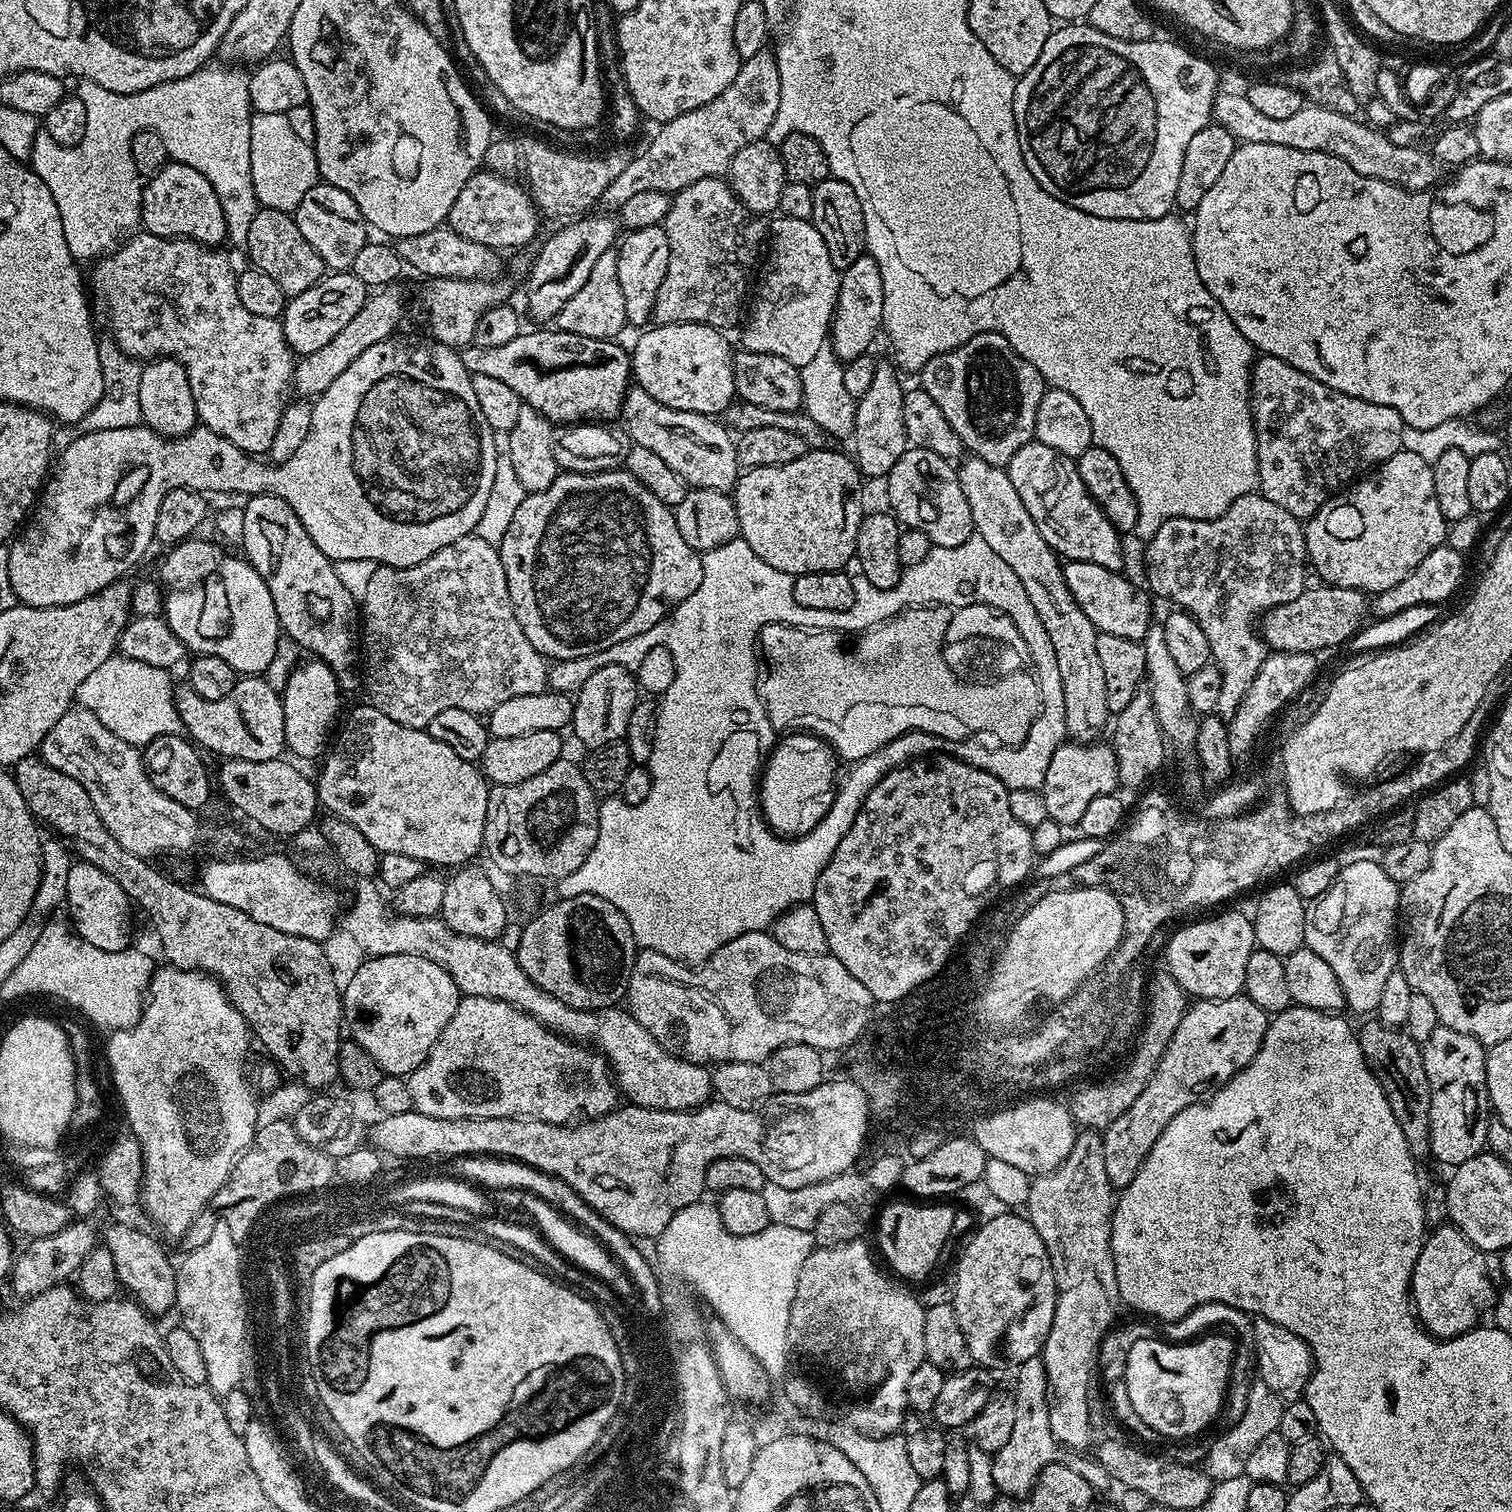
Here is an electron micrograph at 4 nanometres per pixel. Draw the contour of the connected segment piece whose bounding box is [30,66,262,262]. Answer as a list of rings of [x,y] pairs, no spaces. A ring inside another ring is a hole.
[[[228,66],[212,67],[134,94],[114,94],[98,86],[98,82],[80,80],[78,97],[86,106],[86,134],[82,140],[71,148],[54,142],[45,131],[37,131],[30,168],[38,174],[38,178],[42,178],[42,182],[46,182],[46,190],[50,190],[54,197],[62,218],[62,234],[66,234],[66,246],[70,246],[70,254],[76,261],[99,260],[133,231],[131,222],[124,220],[124,204],[138,196],[138,173],[132,157],[132,139],[144,128],[154,130],[162,137],[162,142],[166,142],[168,147],[168,155],[175,163],[194,166],[198,174],[212,183],[214,194],[218,194],[218,202],[222,202],[227,239],[230,244],[232,240],[234,247],[247,249],[250,222],[254,222],[254,214],[262,207],[254,194],[254,182],[250,178],[250,122],[254,113],[248,89],[249,73],[231,72]]]

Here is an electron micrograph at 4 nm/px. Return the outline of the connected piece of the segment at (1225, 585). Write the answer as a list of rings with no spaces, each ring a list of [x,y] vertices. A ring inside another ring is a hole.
[[[1254,491],[1238,498],[1221,516],[1212,520],[1170,518],[1162,522],[1147,541],[1147,587],[1162,599],[1173,600],[1176,603],[1173,605],[1189,612],[1198,626],[1202,626],[1202,634],[1206,634],[1206,642],[1210,642],[1212,660],[1221,672],[1221,689],[1214,712],[1225,722],[1234,718],[1242,698],[1246,698],[1246,690],[1250,690],[1254,678],[1258,678],[1258,670],[1262,670],[1262,662],[1270,651],[1258,631],[1258,621],[1268,609],[1294,602],[1294,598],[1304,592],[1304,564],[1306,568],[1309,563],[1304,530],[1305,525],[1295,516],[1286,514],[1282,506]]]

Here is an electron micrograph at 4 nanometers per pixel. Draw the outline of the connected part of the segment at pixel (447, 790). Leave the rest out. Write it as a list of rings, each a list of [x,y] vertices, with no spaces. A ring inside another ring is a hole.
[[[363,702],[344,720],[344,729],[335,737],[330,751],[323,757],[324,769],[320,772],[320,780],[315,781],[318,800],[321,805],[329,808],[328,812],[348,821],[365,835],[365,838],[376,848],[378,853],[393,852],[394,854],[410,854],[410,858],[418,858],[425,865],[452,864],[451,866],[464,866],[476,855],[481,855],[484,846],[484,827],[486,826],[486,802],[488,801],[488,789],[490,787],[484,778],[483,771],[473,761],[458,758],[450,746],[438,742],[430,733],[422,728],[411,728],[394,722],[394,718],[386,718],[382,710],[378,710],[371,702]]]

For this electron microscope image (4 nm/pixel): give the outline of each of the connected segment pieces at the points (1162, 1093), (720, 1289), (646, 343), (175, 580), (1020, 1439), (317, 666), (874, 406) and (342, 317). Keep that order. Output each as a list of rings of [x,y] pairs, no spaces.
[[[1241,994],[1225,1000],[1197,999],[1193,1004],[1196,1005],[1193,1008],[1191,1005],[1178,1022],[1166,1055],[1158,1065],[1159,1071],[1169,1072],[1172,1077],[1163,1080],[1160,1074],[1153,1075],[1142,1094],[1138,1094],[1134,1106],[1130,1106],[1132,1116],[1128,1116],[1128,1128],[1132,1128],[1132,1136],[1120,1140],[1116,1128],[1103,1129],[1106,1174],[1113,1189],[1122,1190],[1132,1181],[1140,1163],[1152,1149],[1156,1135],[1167,1126],[1170,1118],[1174,1118],[1174,1114],[1211,1097],[1217,1085],[1232,1079],[1256,1057],[1260,1043],[1264,1041],[1269,1013],[1254,1006],[1248,996]]]
[[[697,1202],[678,1210],[670,1218],[666,1230],[655,1241],[656,1252],[664,1263],[664,1268],[677,1281],[684,1281],[694,1286],[697,1297],[704,1300],[716,1311],[715,1319],[731,1334],[732,1339],[741,1344],[763,1366],[770,1366],[775,1360],[784,1360],[790,1353],[788,1342],[788,1323],[790,1310],[796,1297],[798,1274],[810,1258],[813,1233],[806,1229],[796,1230],[793,1227],[770,1223],[766,1230],[758,1230],[758,1234],[735,1236],[722,1226],[722,1218],[718,1214],[715,1203]]]
[[[700,324],[659,325],[649,327],[644,331],[648,330],[649,332],[642,333],[637,338],[636,345],[630,348],[635,383],[642,390],[646,390],[646,394],[650,394],[650,398],[654,398],[674,410],[697,412],[711,417],[724,414],[736,396],[734,370],[732,369],[734,348],[728,345],[728,340],[724,337],[727,335],[719,328]]]
[[[189,538],[181,544],[169,547],[160,564],[159,583],[168,587],[168,593],[165,591],[162,596],[162,612],[170,630],[178,634],[189,653],[222,658],[237,674],[264,674],[282,641],[282,629],[274,610],[274,598],[270,598],[266,582],[253,570],[247,559],[239,555],[227,556],[219,543],[211,544],[208,540],[200,539]]]
[[[1043,1359],[1022,1362],[1020,1367],[1015,1369],[1014,1376],[1016,1389],[1011,1389],[1010,1392],[1016,1403],[1014,1431],[1010,1433],[1010,1442],[1006,1442],[1006,1446],[1002,1446],[1002,1450],[994,1454],[994,1482],[997,1489],[1008,1498],[1020,1498],[1030,1492],[1041,1468],[1053,1463],[1057,1459],[1058,1451],[1057,1442],[1050,1430],[1050,1393]]]
[[[318,659],[309,661],[293,669],[281,695],[286,722],[285,747],[304,760],[319,759],[325,755],[332,740],[332,728],[342,697],[342,689],[330,668]]]
[[[877,363],[874,379],[870,381],[866,394],[862,394],[862,398],[855,401],[856,452],[854,451],[854,459],[865,477],[883,477],[889,467],[894,462],[898,462],[898,458],[902,458],[902,454],[910,446],[908,428],[904,424],[906,391],[899,384],[901,373],[891,363],[888,364]]]
[[[349,270],[325,275],[324,279],[310,286],[310,290],[291,297],[285,303],[282,323],[284,337],[292,347],[293,353],[301,357],[314,354],[314,350],[326,346],[330,338],[335,338],[341,330],[346,330],[346,325],[354,319],[354,314],[358,314],[358,310],[362,310],[369,295],[369,288],[358,282],[358,278]]]

